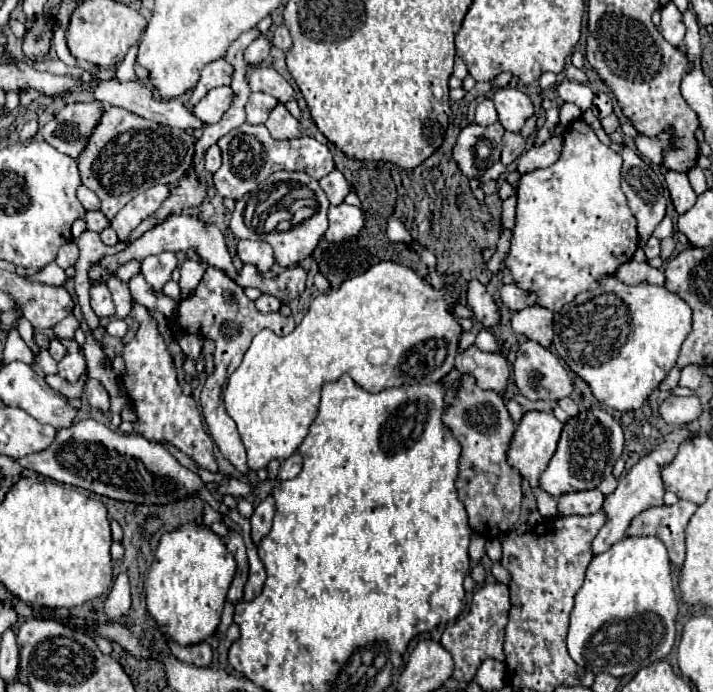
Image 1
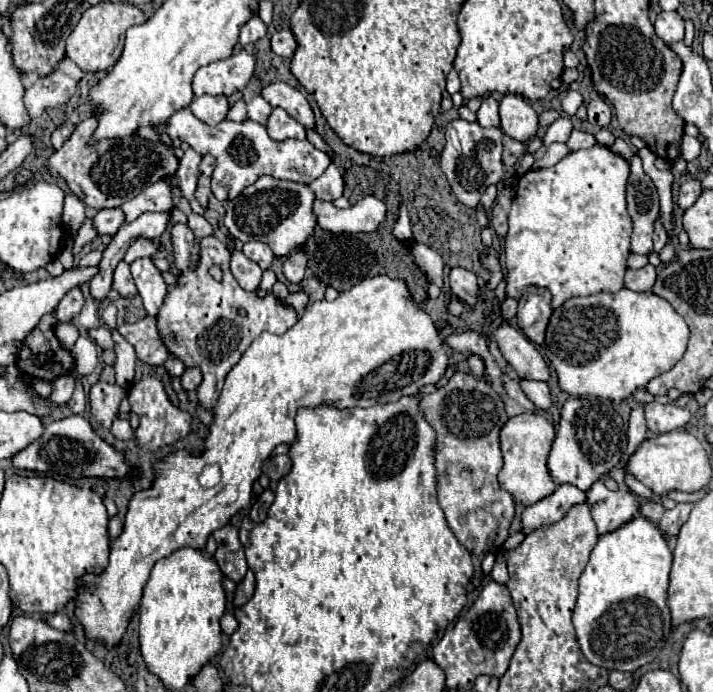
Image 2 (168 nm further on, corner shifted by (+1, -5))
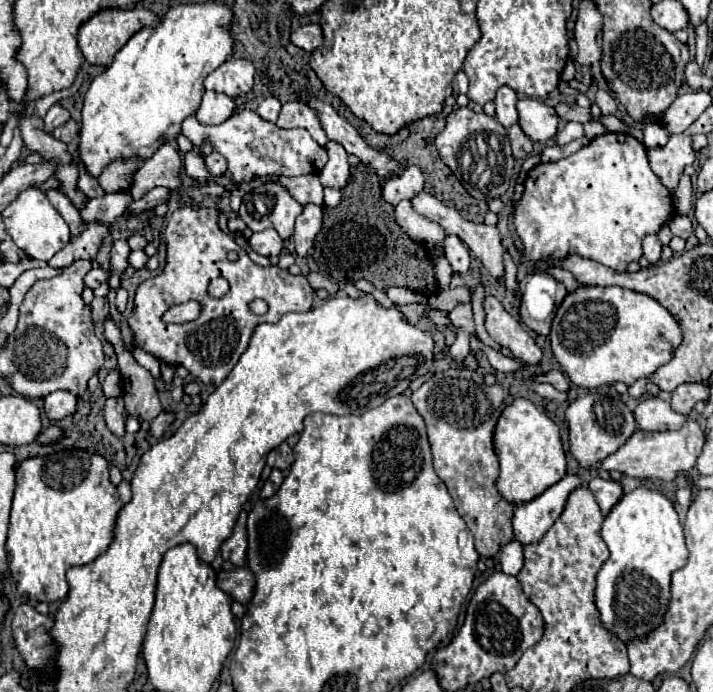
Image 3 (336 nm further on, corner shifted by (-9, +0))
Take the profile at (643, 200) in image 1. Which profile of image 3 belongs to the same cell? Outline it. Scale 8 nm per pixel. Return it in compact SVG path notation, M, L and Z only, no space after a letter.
M647 235L643 239L643 255L649 259L649 263L657 263L661 255L661 241L657 235Z

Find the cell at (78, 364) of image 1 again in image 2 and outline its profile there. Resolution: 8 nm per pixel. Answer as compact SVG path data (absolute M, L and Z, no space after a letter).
M69 372L69 376L59 376L55 382L53 382L53 392L49 396L49 402L53 406L63 406L69 402L71 394L73 394L73 386L75 386L75 378L77 374L75 372Z

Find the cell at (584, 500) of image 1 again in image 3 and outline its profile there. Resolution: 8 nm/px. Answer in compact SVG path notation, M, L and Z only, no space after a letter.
M565 475L559 483L549 487L539 497L517 505L513 515L515 539L523 545L539 541L555 523L555 519L559 519L559 515L563 513L563 507L567 505L571 491L579 487L581 479L577 475Z

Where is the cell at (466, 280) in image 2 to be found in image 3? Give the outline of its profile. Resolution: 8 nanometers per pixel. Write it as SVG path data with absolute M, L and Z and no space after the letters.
M447 237L445 239L445 257L447 261L451 263L453 271L455 273L469 273L471 271L471 255L469 255L469 249L465 243L461 243L459 237Z

